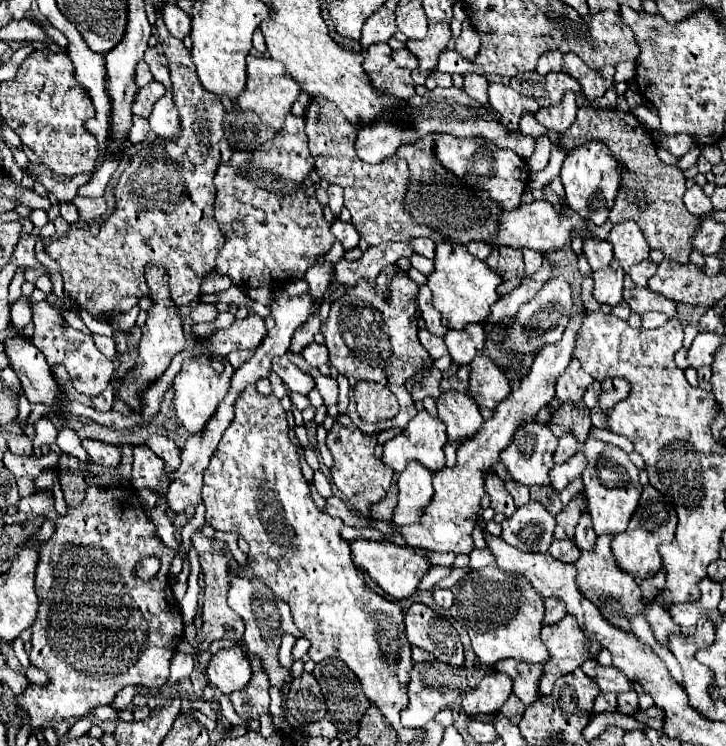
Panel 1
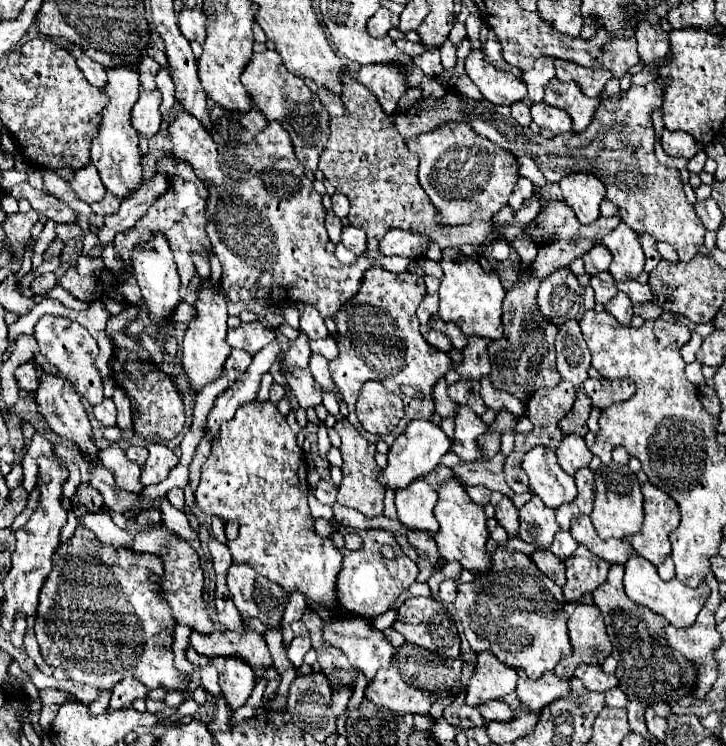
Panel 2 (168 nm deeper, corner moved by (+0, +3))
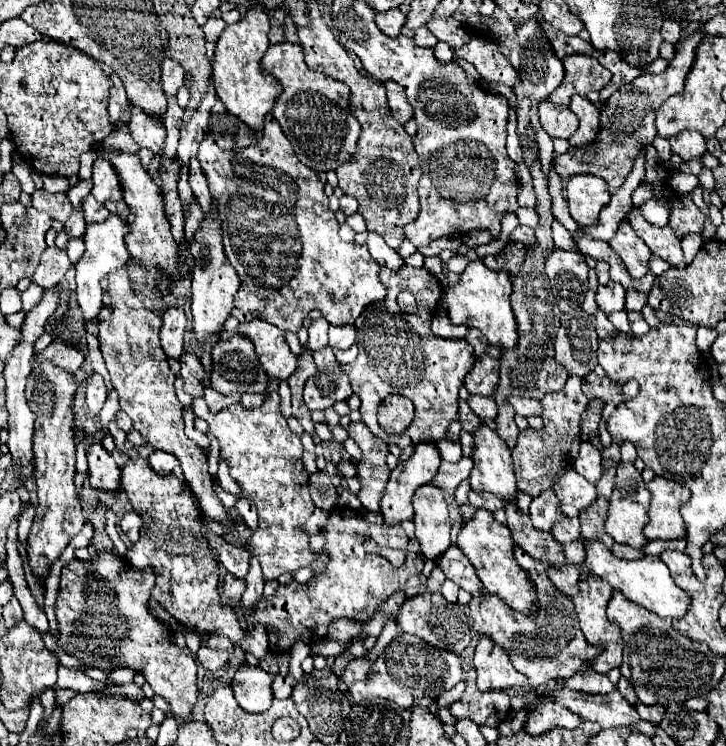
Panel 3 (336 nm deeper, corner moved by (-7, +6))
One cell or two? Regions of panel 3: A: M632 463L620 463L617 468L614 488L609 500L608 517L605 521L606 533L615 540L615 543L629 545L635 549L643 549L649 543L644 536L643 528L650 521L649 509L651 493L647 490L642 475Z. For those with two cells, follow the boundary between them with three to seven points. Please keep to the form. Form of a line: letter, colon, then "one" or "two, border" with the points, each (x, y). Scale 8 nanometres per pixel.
A: one

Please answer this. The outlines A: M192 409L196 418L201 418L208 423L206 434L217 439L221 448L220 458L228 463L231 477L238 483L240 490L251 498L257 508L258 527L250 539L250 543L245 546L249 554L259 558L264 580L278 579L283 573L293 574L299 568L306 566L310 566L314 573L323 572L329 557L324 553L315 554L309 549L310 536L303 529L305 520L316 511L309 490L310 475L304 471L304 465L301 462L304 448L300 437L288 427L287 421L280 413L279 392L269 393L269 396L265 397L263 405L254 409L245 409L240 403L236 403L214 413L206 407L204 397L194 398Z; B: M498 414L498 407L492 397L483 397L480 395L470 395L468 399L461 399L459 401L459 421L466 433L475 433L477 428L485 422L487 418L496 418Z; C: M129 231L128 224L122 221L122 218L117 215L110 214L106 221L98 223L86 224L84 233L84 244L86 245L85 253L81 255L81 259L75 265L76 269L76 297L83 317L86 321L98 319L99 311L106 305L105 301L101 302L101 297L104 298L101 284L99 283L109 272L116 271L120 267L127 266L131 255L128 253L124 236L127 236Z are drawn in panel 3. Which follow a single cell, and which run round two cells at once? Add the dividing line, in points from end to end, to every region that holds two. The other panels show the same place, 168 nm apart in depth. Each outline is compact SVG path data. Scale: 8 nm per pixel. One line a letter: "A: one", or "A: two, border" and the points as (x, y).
A: one
B: two, border (467, 399), (466, 403), (470, 409), (483, 422)
C: one

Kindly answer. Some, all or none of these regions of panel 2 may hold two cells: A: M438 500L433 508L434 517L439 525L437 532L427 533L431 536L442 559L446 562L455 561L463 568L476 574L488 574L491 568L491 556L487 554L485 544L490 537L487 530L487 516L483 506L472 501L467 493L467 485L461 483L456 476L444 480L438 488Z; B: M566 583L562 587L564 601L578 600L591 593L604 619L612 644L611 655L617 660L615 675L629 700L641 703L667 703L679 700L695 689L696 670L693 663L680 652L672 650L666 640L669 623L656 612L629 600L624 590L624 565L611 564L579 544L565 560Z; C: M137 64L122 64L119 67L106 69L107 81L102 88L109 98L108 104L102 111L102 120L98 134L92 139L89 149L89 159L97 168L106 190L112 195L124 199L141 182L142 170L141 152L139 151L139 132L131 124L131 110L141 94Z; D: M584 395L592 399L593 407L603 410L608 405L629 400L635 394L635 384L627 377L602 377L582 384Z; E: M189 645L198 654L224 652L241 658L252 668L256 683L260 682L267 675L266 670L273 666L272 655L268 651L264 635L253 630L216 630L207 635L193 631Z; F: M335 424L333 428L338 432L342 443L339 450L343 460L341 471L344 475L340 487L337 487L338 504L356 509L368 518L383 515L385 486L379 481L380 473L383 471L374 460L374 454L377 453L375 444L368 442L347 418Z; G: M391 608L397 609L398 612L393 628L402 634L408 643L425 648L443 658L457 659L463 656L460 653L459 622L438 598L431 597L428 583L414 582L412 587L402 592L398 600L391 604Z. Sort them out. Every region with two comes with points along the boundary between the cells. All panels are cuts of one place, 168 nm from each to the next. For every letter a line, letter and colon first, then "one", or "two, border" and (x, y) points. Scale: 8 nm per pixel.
A: one
B: two, border (611, 564), (607, 570), (605, 580), (591, 593)
C: one
D: one
E: one
F: one
G: two, border (430, 597), (424, 595), (410, 596), (398, 609)

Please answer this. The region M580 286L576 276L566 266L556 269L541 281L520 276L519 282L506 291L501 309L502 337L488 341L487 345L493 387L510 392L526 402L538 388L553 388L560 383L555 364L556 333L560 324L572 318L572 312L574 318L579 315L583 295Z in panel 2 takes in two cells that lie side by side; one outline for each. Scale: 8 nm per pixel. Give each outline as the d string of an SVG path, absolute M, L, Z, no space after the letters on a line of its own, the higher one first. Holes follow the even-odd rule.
M569 266L556 269L539 281L536 305L541 316L556 327L572 318L572 312L576 318L583 295L580 286Z
M520 276L519 282L506 291L501 309L502 337L488 341L487 345L491 365L489 376L493 387L510 392L523 402L537 392L538 388L553 388L561 381L555 364L558 327L541 316L536 305L537 290L537 279Z

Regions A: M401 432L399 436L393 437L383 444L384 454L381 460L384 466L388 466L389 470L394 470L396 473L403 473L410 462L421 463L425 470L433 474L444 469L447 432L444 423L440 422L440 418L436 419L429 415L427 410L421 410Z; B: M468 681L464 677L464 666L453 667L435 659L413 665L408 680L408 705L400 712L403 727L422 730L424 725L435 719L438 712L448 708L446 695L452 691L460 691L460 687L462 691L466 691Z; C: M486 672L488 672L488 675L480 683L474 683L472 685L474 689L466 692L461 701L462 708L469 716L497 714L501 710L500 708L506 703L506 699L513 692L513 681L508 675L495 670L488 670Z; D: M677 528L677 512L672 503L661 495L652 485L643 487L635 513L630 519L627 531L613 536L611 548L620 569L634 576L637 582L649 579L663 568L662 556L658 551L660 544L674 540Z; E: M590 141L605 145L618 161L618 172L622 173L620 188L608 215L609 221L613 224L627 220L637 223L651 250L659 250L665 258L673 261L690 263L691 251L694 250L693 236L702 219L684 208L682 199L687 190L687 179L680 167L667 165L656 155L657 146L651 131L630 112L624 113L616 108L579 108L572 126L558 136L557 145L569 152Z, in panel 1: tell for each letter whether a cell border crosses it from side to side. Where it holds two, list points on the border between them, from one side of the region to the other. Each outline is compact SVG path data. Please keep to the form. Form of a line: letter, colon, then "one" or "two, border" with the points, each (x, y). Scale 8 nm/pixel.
A: one
B: one
C: one
D: one
E: one

